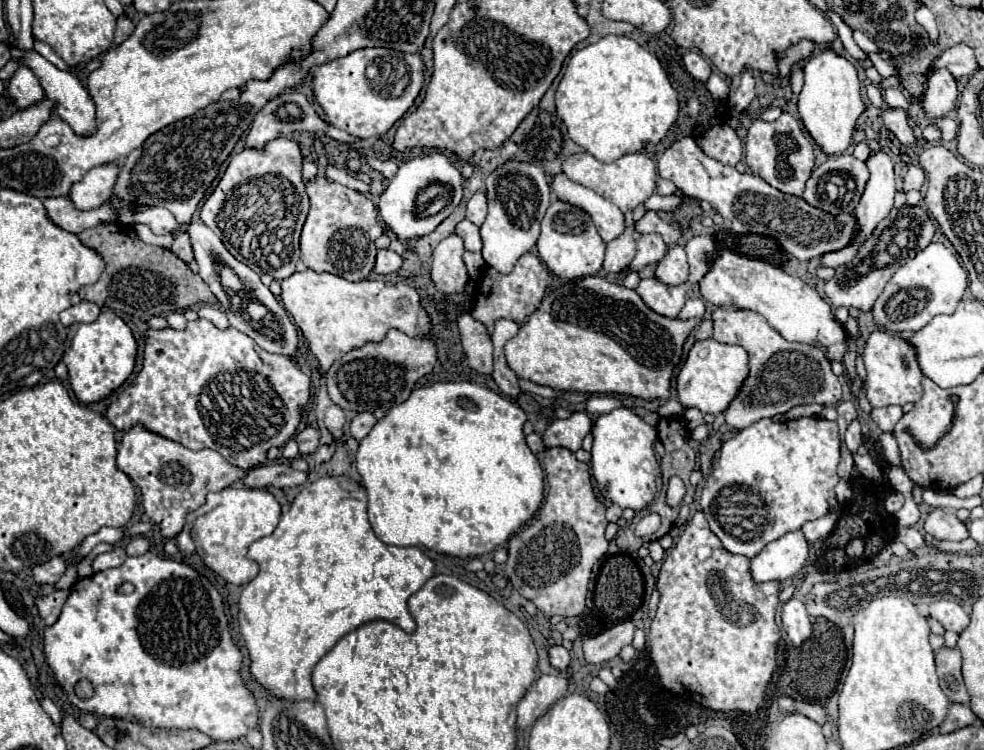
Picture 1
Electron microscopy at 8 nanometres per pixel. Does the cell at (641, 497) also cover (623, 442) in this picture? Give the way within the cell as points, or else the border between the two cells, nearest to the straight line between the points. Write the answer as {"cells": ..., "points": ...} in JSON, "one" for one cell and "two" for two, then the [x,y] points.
{"cells":"one","points":[[625,471]]}

